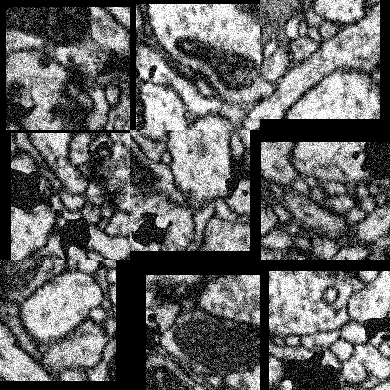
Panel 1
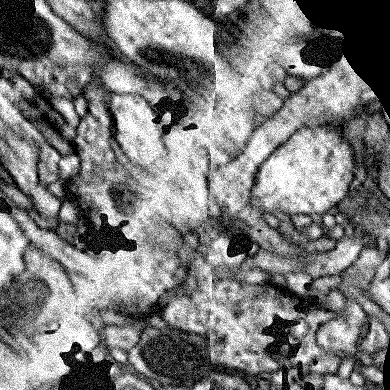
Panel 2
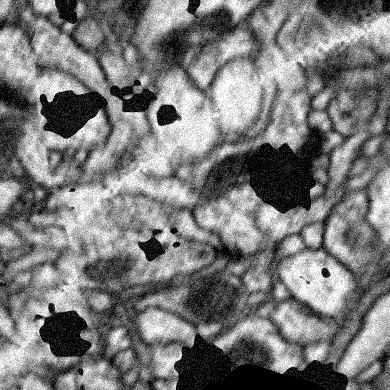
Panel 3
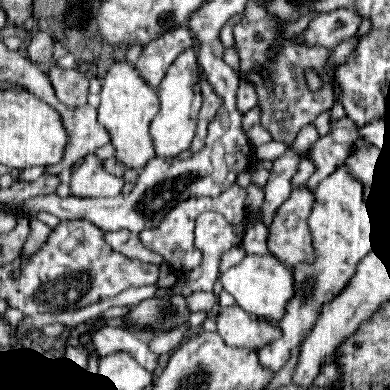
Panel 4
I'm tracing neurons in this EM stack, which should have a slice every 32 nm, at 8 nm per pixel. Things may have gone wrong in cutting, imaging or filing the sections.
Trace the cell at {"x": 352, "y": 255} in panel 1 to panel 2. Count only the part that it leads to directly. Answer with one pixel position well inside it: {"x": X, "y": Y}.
{"x": 322, "y": 286}

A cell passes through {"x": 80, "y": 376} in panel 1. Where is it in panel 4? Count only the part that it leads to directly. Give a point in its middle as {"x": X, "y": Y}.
{"x": 345, "y": 229}

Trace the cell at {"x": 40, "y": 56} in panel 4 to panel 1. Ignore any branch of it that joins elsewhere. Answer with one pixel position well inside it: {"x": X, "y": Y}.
{"x": 301, "y": 49}

